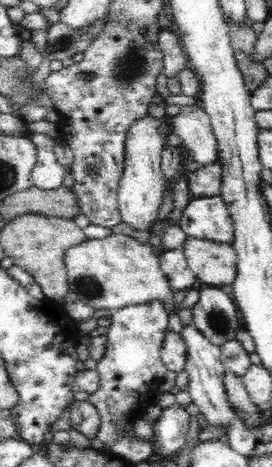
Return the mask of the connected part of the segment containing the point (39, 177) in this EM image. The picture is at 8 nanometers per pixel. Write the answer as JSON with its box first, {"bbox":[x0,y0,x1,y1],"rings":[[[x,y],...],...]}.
{"bbox":[30,133,68,189],"rings":[[[30,133],[30,139],[35,143],[38,154],[37,161],[31,173],[31,182],[42,189],[58,189],[64,181],[68,168],[58,163],[54,155],[54,139],[42,133]]]}

